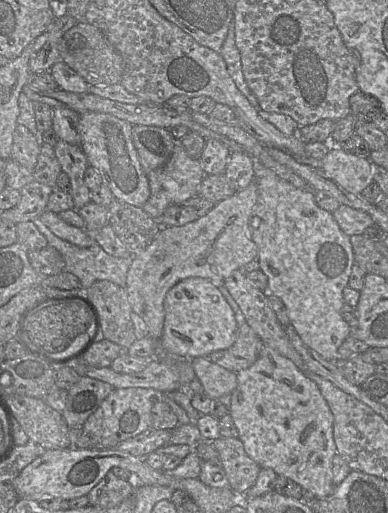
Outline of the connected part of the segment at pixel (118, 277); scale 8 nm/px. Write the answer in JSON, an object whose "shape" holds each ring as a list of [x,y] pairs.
{"shape":[[[40,217],[35,218],[33,222],[46,237],[48,245],[54,247],[63,257],[64,270],[79,279],[82,291],[99,280],[109,280],[126,289],[131,258],[114,257],[96,242],[86,248],[76,246],[54,235]]]}

